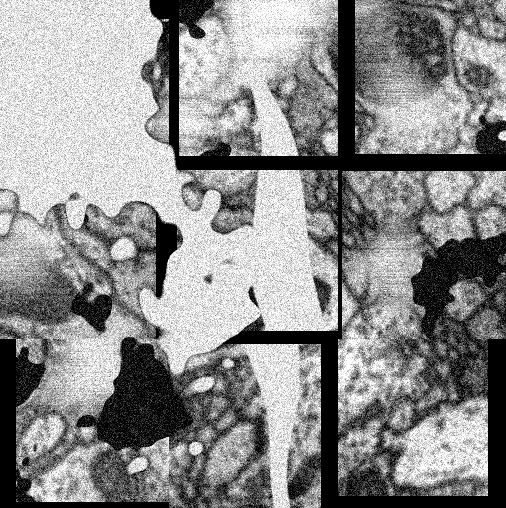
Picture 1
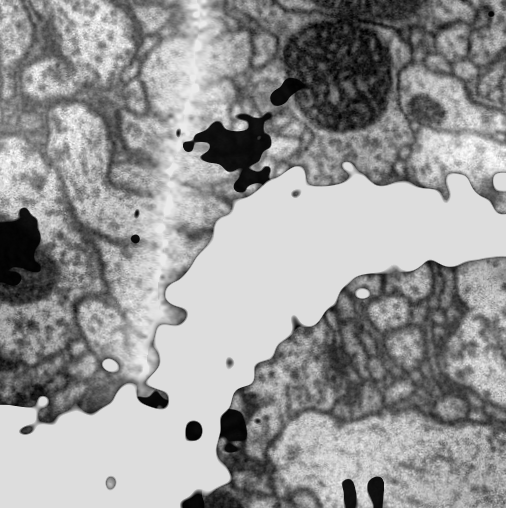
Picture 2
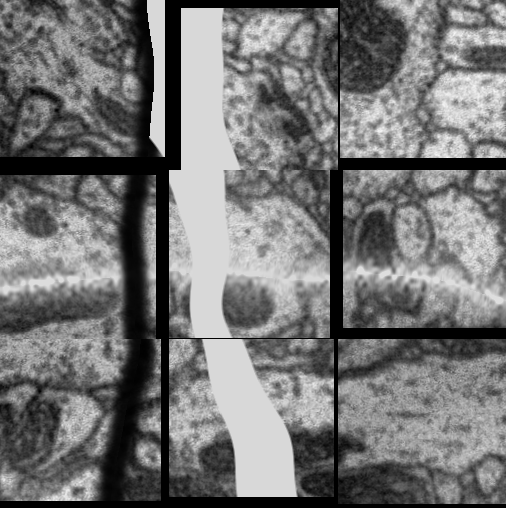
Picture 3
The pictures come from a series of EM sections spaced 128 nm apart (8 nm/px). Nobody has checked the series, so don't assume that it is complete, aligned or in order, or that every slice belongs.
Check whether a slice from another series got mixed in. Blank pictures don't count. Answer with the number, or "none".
none

